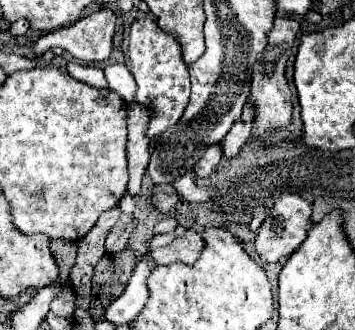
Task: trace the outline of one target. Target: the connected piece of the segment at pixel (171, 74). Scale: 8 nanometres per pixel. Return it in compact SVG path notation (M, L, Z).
M144 17L136 19L130 27L128 57L130 57L128 69L136 79L136 93L132 101L152 111L146 137L158 139L168 127L172 127L182 117L190 101L190 77L188 67L182 59L182 47L176 41L176 37L160 29L152 17Z

